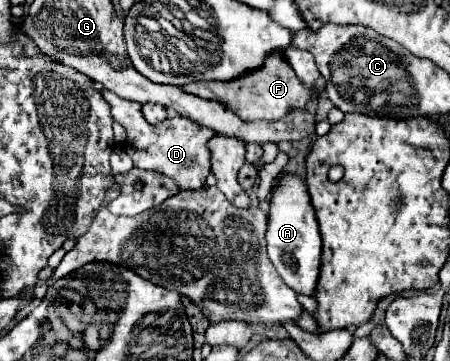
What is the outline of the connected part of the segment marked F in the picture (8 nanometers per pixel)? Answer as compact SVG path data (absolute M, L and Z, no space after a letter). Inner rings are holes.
M275 51L271 53L263 67L243 75L239 79L233 81L195 81L189 85L181 87L185 93L203 97L203 99L213 99L219 101L227 107L233 107L231 111L241 119L241 121L255 121L255 119L267 119L267 121L277 121L281 117L287 115L289 109L293 107L305 107L309 101L309 93L321 93L325 89L325 81L323 77L313 85L313 89L309 89L307 85L303 85L299 81L299 77L293 73L291 65L283 59L283 53Z

